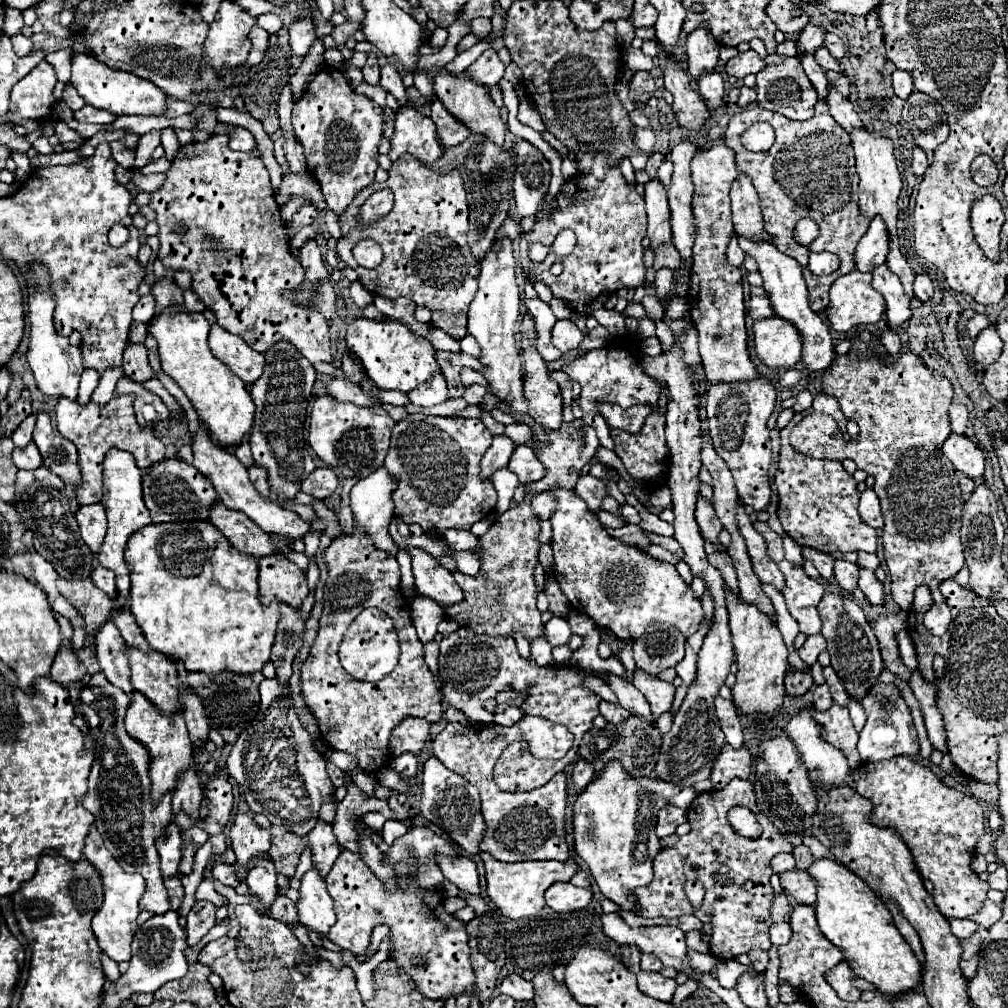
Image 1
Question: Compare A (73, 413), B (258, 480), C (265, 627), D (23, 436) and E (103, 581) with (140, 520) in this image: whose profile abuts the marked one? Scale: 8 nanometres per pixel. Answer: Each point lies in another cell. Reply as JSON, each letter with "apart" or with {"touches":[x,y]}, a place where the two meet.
{"A":{"touches":[103,466]},"B":"apart","C":{"touches":[127,562]},"D":"apart","E":{"touches":[114,577]}}

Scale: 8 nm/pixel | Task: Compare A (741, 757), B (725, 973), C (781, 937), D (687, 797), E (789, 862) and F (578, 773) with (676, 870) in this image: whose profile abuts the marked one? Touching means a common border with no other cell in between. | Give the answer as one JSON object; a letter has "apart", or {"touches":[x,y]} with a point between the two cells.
{"A":{"touches":[729,782]},"B":{"touches":[727,959]},"C":{"touches":[769,934]},"D":{"touches":[692,801]},"E":{"touches":[775,856]},"F":"apart"}

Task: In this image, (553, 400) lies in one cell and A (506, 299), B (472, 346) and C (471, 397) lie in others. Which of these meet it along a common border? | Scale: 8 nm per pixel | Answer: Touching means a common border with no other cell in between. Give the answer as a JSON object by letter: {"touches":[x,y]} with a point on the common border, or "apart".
{"A":{"touches":[522,368]},"B":"apart","C":"apart"}

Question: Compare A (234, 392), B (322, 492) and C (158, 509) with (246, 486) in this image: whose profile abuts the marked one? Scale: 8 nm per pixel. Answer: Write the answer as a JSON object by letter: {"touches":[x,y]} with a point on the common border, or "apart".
{"A":{"touches":[207,430]},"B":"apart","C":{"touches":[207,479]}}

